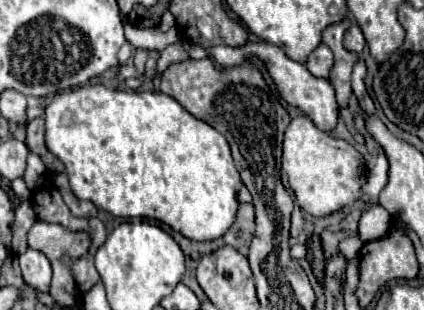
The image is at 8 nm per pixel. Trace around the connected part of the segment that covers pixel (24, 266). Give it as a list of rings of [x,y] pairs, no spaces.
[[[28,248],[26,254],[18,256],[18,260],[20,260],[22,278],[26,280],[26,284],[30,284],[42,292],[48,292],[50,280],[52,280],[52,266],[50,266],[48,258],[42,252]]]

